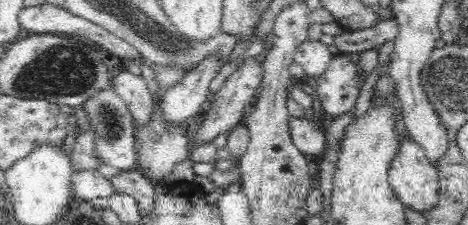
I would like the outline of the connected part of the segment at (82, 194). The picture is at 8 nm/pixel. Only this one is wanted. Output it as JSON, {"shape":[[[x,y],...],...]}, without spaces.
{"shape":[[[95,169],[73,172],[70,185],[70,191],[73,191],[75,197],[87,201],[91,201],[96,197],[109,199],[116,191],[111,186],[111,182]]]}

